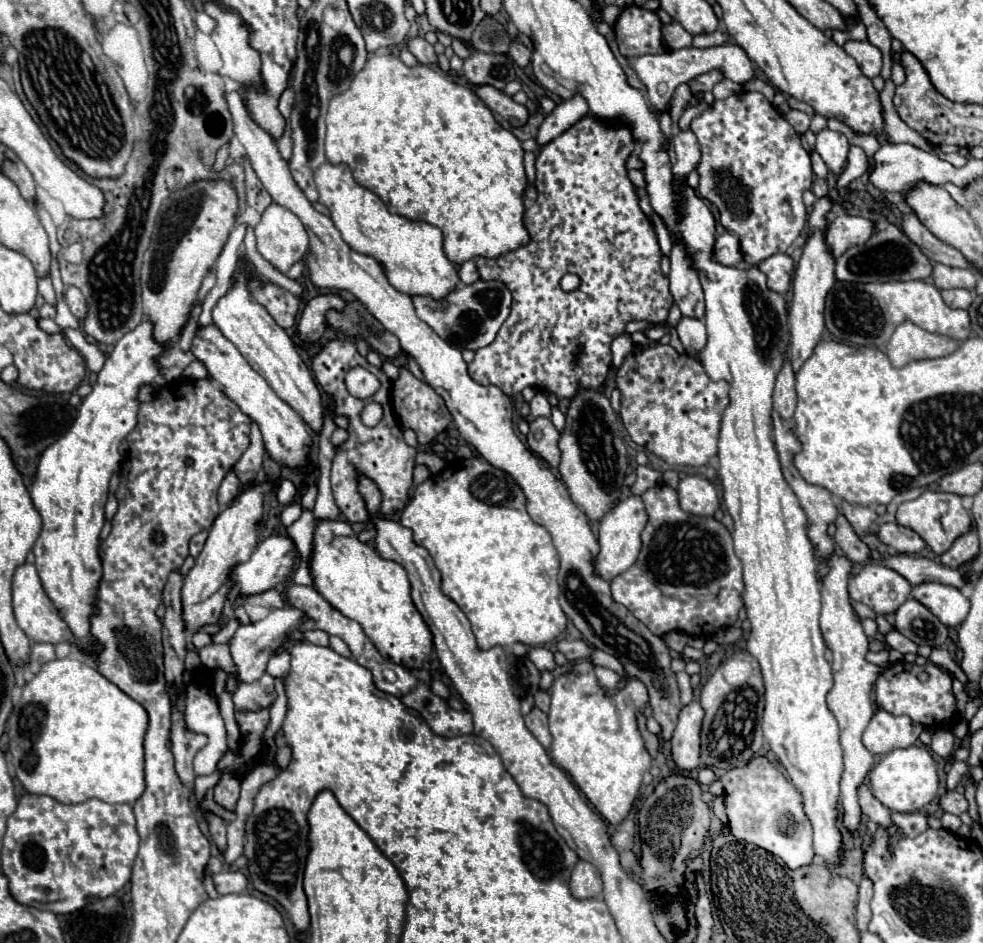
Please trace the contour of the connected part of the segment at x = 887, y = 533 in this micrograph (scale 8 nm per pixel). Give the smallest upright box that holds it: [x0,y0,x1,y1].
[877,524,925,554]

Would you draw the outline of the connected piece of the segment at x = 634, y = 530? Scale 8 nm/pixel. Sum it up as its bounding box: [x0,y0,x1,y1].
[595,496,647,580]

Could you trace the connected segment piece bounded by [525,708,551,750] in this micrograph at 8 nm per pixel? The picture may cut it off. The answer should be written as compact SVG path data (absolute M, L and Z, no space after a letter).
M533 708L525 716L525 724L533 732L533 736L543 744L543 748L549 750L549 746L551 746L551 734L549 734L549 728L547 728L547 714L541 712L539 708Z

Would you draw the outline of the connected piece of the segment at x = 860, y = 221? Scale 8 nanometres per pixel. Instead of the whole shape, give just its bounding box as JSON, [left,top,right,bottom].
[825,214,873,258]

